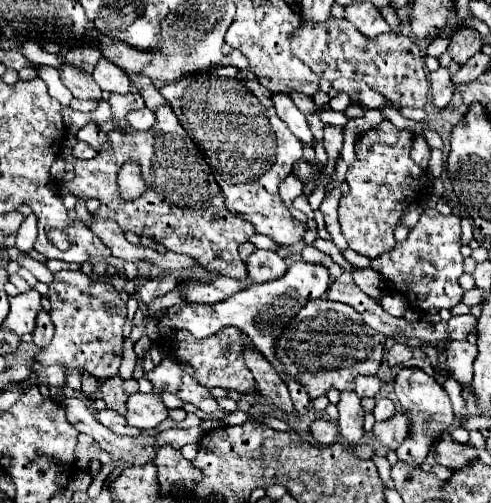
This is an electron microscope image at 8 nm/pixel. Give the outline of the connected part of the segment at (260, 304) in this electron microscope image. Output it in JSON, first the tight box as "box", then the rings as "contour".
{"box":[160,260,330,414],"contour":[[[296,260],[284,276],[272,280],[272,282],[264,282],[264,284],[252,284],[250,288],[238,292],[236,296],[222,300],[218,304],[204,304],[204,306],[196,306],[196,304],[180,304],[180,306],[172,306],[166,310],[166,316],[160,322],[160,330],[164,334],[172,332],[172,330],[180,330],[186,328],[188,332],[192,332],[196,338],[208,338],[212,334],[216,334],[220,328],[224,326],[236,326],[242,332],[246,332],[254,346],[264,354],[264,358],[268,362],[272,362],[272,366],[278,370],[278,374],[282,376],[282,380],[288,384],[294,408],[298,414],[306,414],[308,406],[310,406],[310,398],[306,394],[306,390],[302,388],[302,384],[290,376],[286,376],[280,370],[280,362],[274,356],[274,340],[280,334],[280,328],[284,328],[292,316],[310,300],[310,298],[320,298],[330,286],[330,272],[324,264],[310,264],[304,260]]]}

